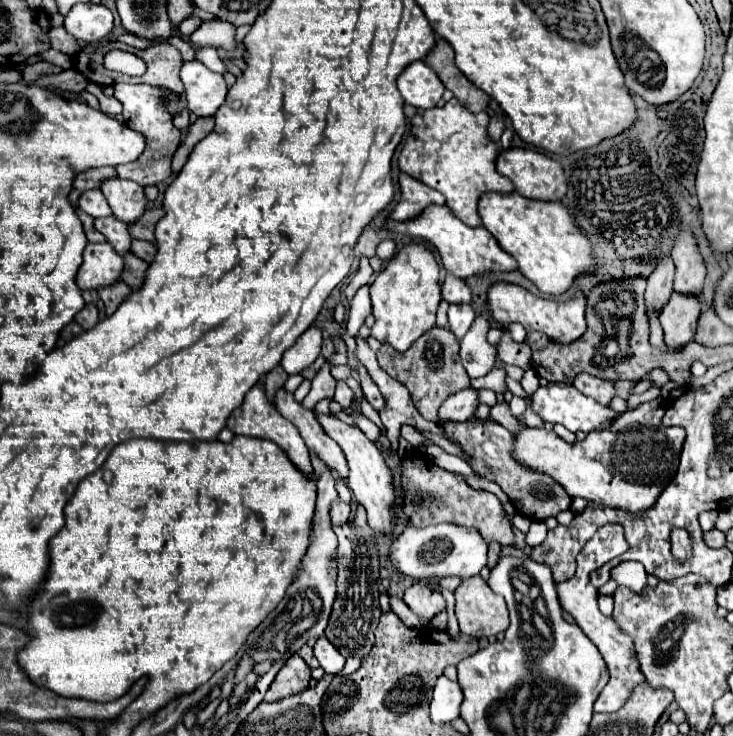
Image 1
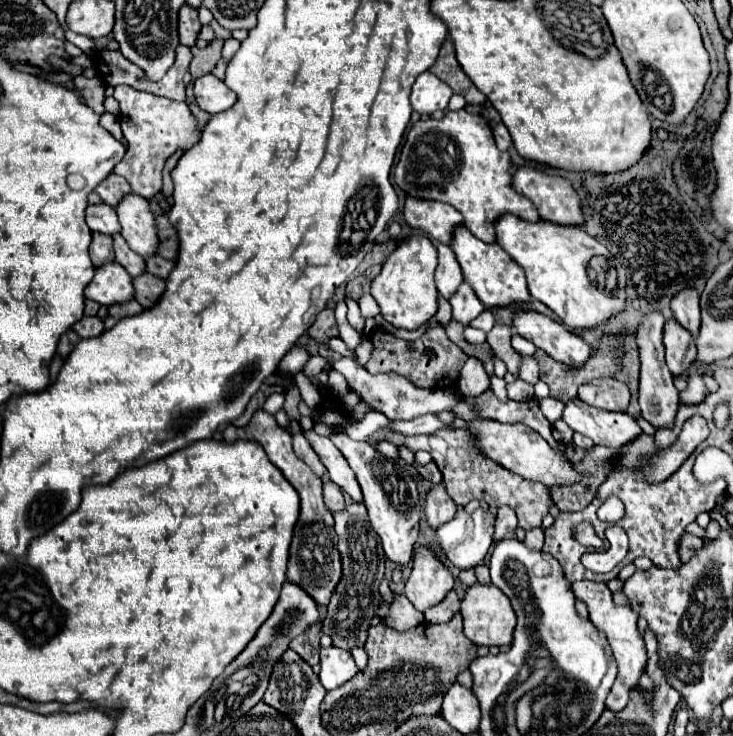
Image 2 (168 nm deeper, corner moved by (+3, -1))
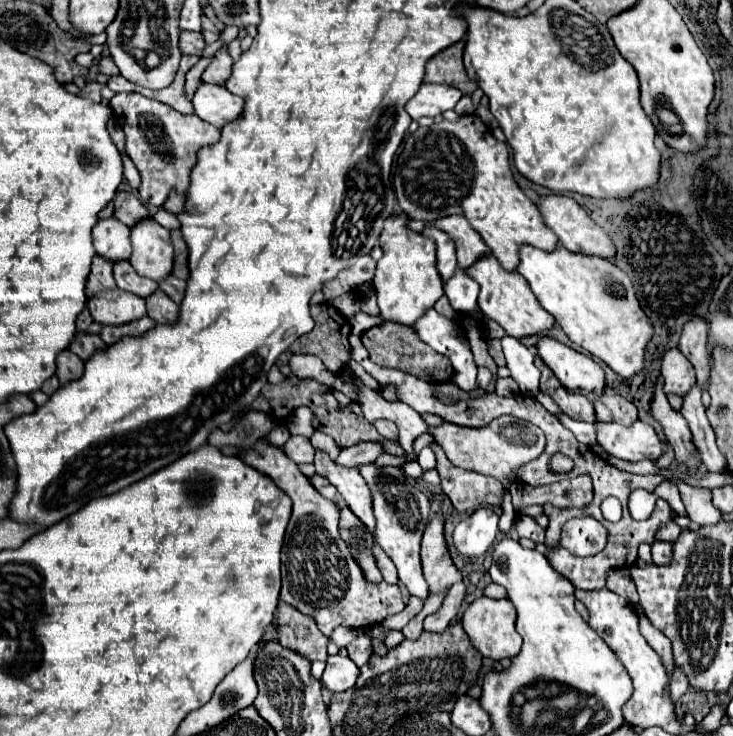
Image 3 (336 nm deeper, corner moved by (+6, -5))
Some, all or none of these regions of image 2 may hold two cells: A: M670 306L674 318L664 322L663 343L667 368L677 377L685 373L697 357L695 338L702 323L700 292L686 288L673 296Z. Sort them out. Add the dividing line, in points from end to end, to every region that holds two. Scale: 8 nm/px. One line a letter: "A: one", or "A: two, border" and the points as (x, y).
A: two, border (674, 318), (684, 328), (694, 338)

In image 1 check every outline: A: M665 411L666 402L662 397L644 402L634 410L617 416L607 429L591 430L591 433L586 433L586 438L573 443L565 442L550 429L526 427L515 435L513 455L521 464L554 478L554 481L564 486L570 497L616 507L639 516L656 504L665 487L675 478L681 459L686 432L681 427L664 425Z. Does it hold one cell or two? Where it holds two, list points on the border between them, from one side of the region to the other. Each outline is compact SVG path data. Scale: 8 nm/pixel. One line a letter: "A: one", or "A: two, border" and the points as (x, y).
A: one

